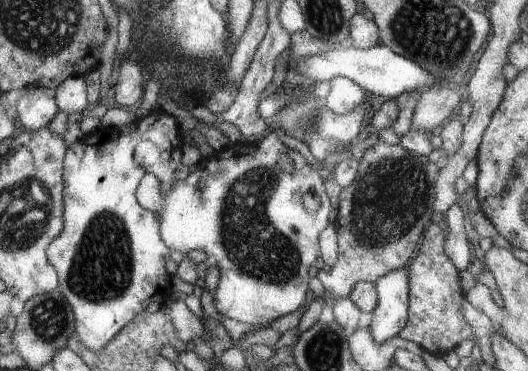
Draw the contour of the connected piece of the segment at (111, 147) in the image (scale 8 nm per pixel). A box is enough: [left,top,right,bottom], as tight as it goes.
[46,109,184,355]

